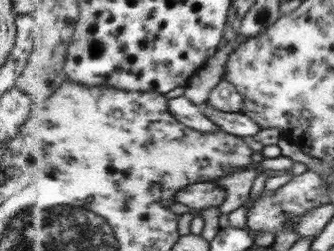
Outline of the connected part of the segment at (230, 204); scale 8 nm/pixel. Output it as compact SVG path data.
M253 166L253 169L245 169L240 173L229 174L227 177L217 179L219 185L227 186L228 196L225 202L220 206L222 214L231 214L237 208L241 208L249 200L249 192L255 184L259 167Z

